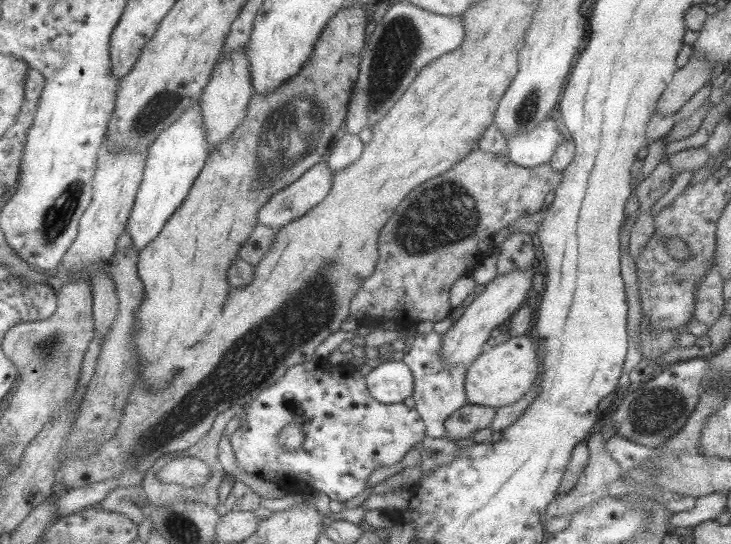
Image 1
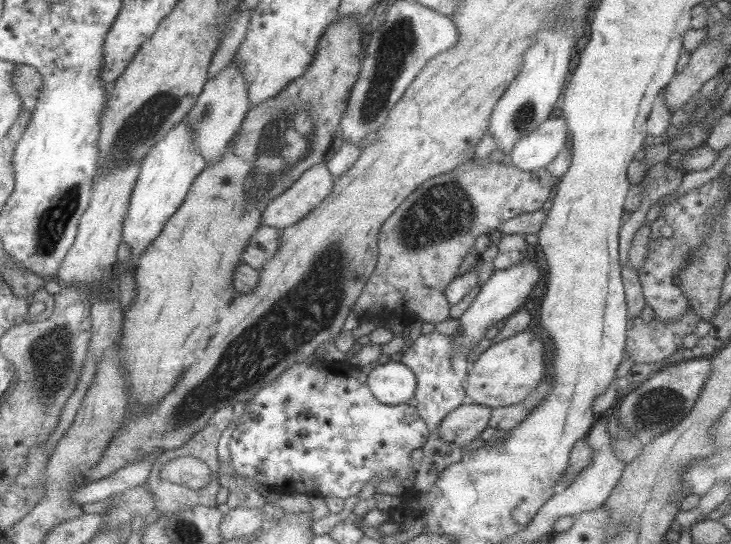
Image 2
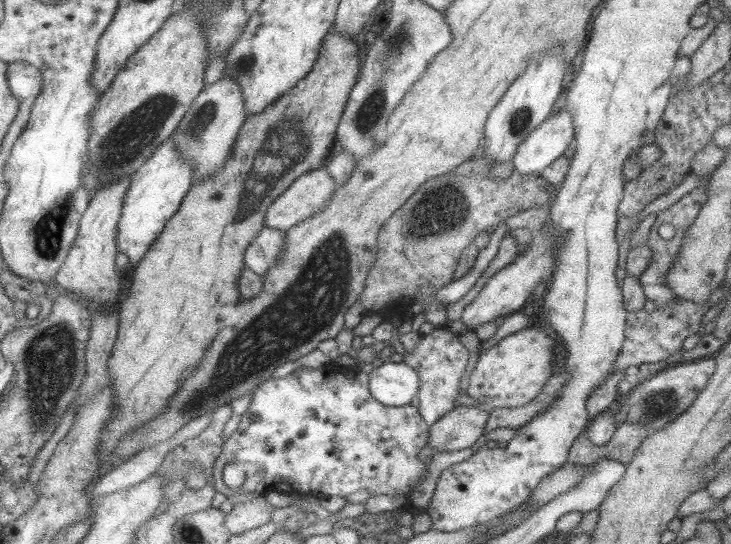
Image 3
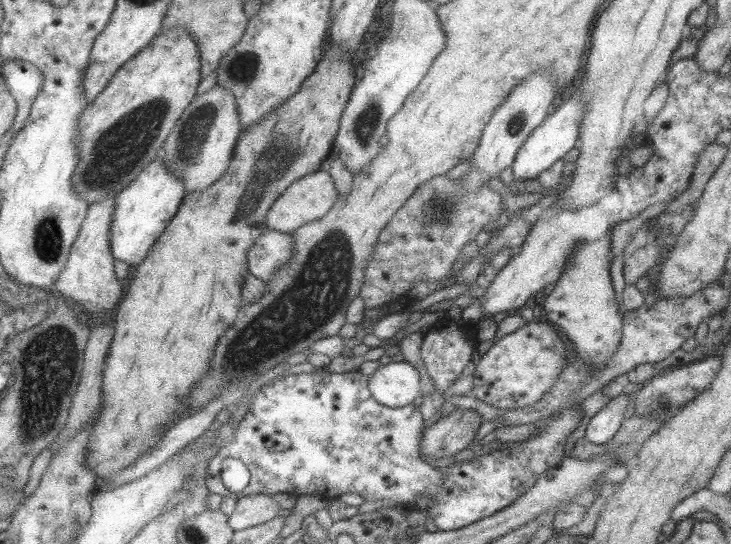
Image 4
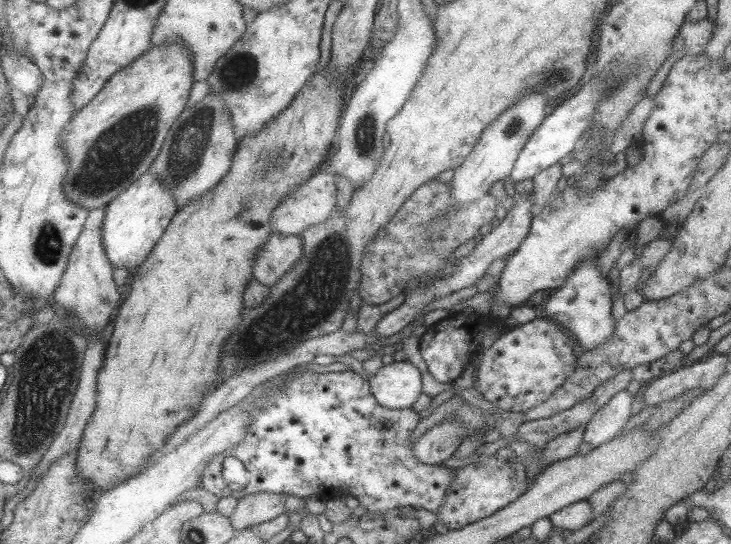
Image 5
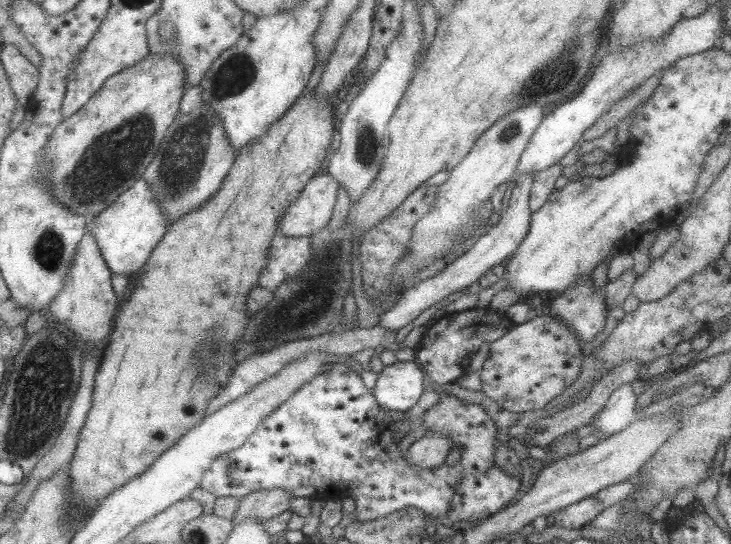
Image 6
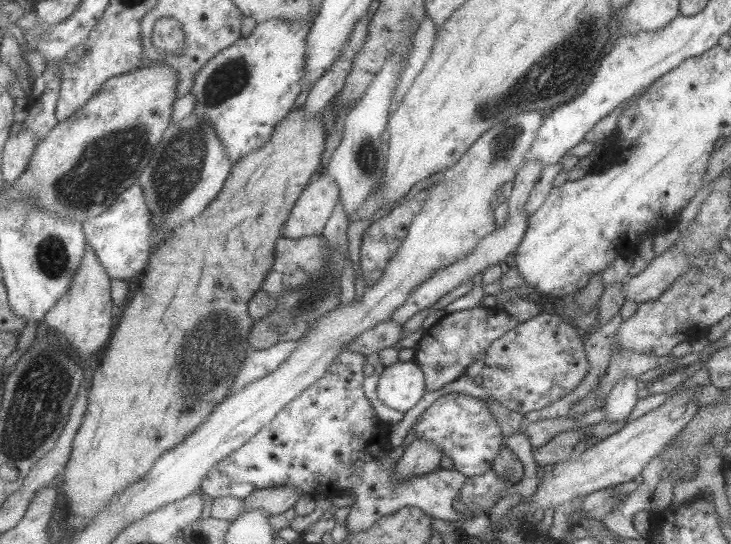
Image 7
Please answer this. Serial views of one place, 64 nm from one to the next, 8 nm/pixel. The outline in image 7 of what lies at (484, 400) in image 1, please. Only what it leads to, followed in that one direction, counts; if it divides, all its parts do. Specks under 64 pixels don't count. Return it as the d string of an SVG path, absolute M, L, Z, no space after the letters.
M541 313L491 344L481 372L483 388L495 401L523 415L552 405L574 391L588 374L584 345L566 317Z

